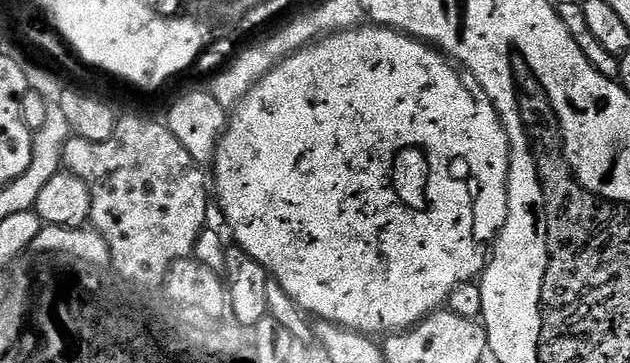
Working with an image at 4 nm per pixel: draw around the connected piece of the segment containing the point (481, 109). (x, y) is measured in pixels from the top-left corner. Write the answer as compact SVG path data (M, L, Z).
M357 24L348 30L337 30L336 33L316 39L309 46L303 46L298 52L294 52L286 60L282 60L273 70L266 72L260 80L254 83L250 92L236 106L231 107L228 115L228 125L224 127L224 133L220 136L220 143L216 146L216 156L210 163L210 182L214 187L214 198L220 201L220 210L232 229L231 241L239 246L254 261L262 266L271 281L276 282L299 304L305 315L313 319L330 321L334 325L344 326L346 329L369 336L391 336L397 332L403 332L421 322L430 314L436 313L447 303L453 283L460 281L473 281L479 279L486 265L486 250L480 247L480 242L491 243L500 230L504 227L504 221L508 215L508 137L504 131L504 125L500 123L500 115L487 100L475 98L468 91L466 83L460 79L461 71L441 51L433 48L429 43L413 38L399 30L389 30L387 26L379 24Z

